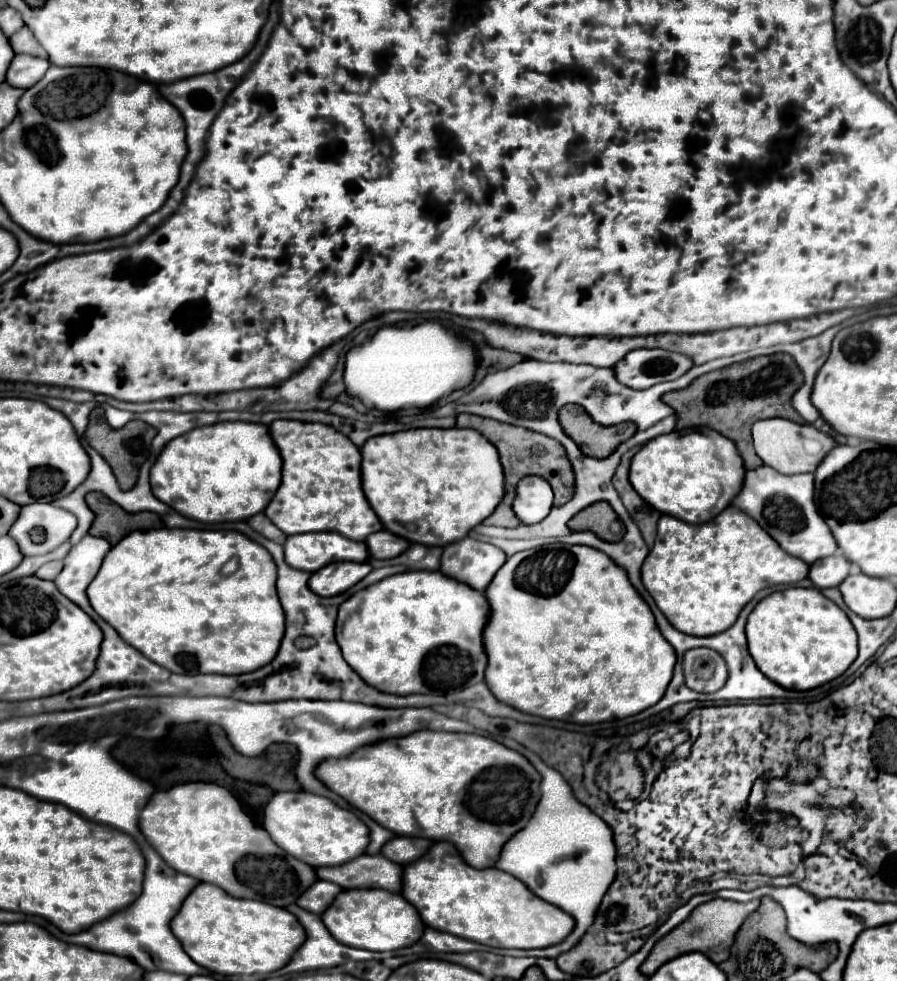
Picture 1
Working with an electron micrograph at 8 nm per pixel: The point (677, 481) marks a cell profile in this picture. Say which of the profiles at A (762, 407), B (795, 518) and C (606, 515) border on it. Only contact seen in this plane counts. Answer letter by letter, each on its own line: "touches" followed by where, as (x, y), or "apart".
A: touches (721, 434)
B: touches (739, 489)
C: apart

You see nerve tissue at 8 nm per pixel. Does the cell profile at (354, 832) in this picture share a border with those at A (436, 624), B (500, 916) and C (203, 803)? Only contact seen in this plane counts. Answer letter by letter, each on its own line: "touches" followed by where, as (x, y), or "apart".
A: apart
B: apart
C: touches (283, 849)

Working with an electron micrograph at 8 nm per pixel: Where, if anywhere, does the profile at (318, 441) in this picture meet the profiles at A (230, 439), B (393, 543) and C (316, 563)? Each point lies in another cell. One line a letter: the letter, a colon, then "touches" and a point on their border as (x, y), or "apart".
A: touches (280, 468)
B: touches (372, 533)
C: touches (327, 531)

